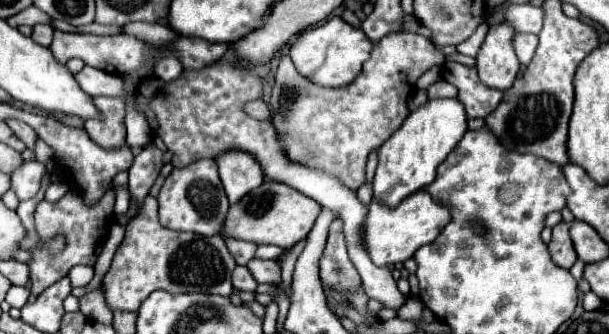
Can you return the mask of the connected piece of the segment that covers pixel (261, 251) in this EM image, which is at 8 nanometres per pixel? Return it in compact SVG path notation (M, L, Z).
M261 244L255 250L255 258L279 258L281 256L281 248L279 246L271 246L271 244Z

